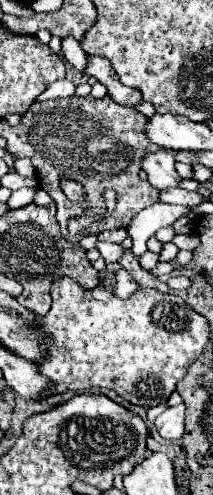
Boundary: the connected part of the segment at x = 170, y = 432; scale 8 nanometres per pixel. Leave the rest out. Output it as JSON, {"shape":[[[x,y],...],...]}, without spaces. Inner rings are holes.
{"shape":[[[178,404],[178,406],[170,406],[168,410],[164,410],[156,420],[156,428],[160,432],[162,438],[166,440],[180,440],[184,436],[184,416],[186,416],[186,406]]]}

